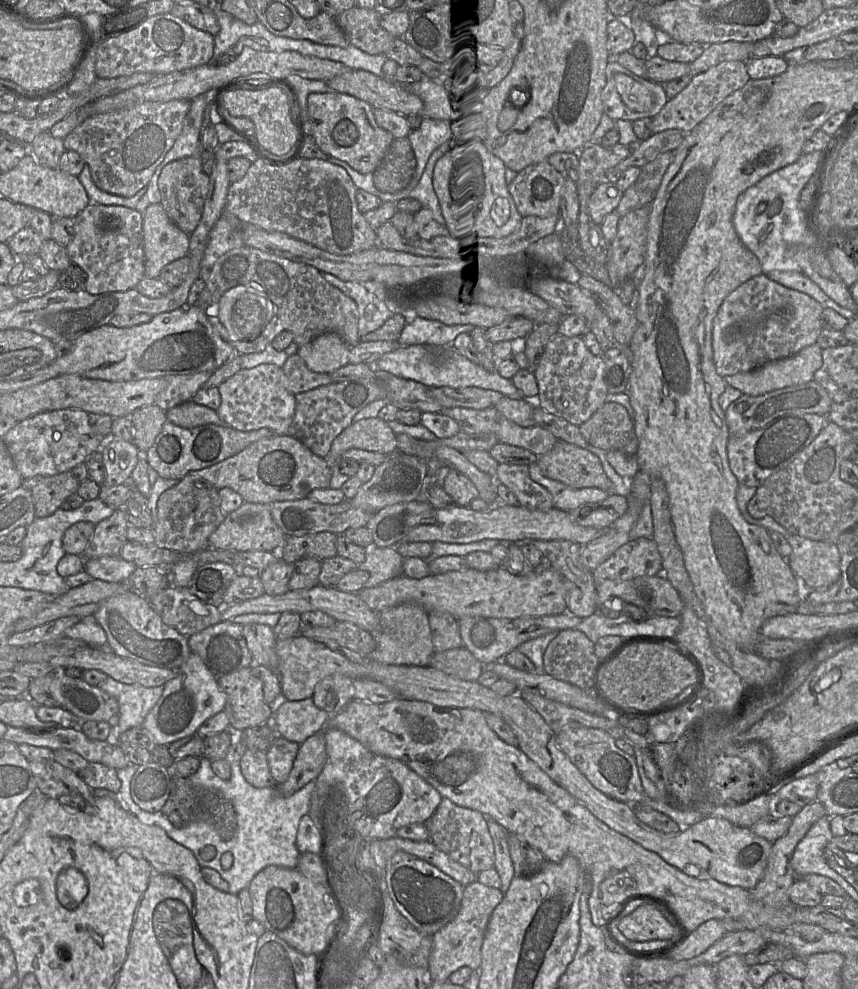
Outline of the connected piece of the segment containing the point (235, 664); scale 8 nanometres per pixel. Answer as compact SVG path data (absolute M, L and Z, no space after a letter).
M222 620L188 637L188 644L216 679L254 664L242 626L230 620Z

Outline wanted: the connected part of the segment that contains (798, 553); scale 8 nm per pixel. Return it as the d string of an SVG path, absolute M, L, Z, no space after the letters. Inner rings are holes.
M794 533L786 538L792 548L788 563L809 588L824 591L840 578L840 552L836 543Z

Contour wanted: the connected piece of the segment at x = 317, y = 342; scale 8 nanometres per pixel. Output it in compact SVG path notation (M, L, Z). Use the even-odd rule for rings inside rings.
M327 332L300 346L297 355L311 371L331 374L349 363L350 346L338 334Z

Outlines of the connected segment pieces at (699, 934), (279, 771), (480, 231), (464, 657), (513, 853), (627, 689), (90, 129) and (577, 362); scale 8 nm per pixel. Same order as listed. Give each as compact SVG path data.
M708 920L690 932L684 943L671 952L670 958L674 960L692 959L707 951L726 933L728 932L721 920Z
M277 736L267 751L267 760L271 775L276 784L287 780L300 744Z
M461 142L438 159L433 172L433 187L450 235L477 241L493 241L509 236L518 228L522 217L508 191L505 171L506 167L499 158L488 156L480 147L467 142Z
M463 645L442 652L434 652L429 666L467 681L477 681L483 664Z
M508 832L507 842L515 876L535 874L548 862L540 850L532 847L527 841L514 833Z
M635 642L628 645L616 658L599 666L596 684L610 701L641 711L655 711L680 702L696 685L699 678L695 665L668 643Z
M189 100L148 101L113 112L90 115L63 139L63 144L66 150L76 151L89 165L92 180L98 188L110 194L131 197L148 185L155 169L180 135L189 110Z
M555 334L533 373L539 388L536 406L576 426L586 422L606 402L608 391L603 357L593 355L582 337Z

